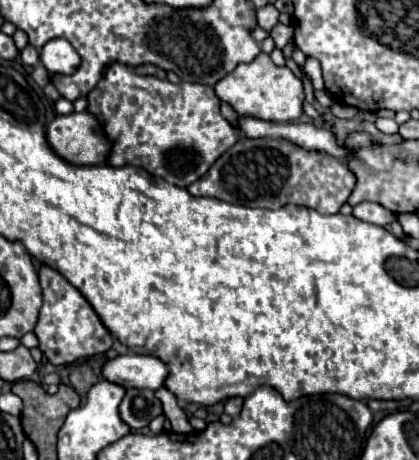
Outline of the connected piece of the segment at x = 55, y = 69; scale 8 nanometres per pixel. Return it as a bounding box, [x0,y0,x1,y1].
[41,38,81,74]

